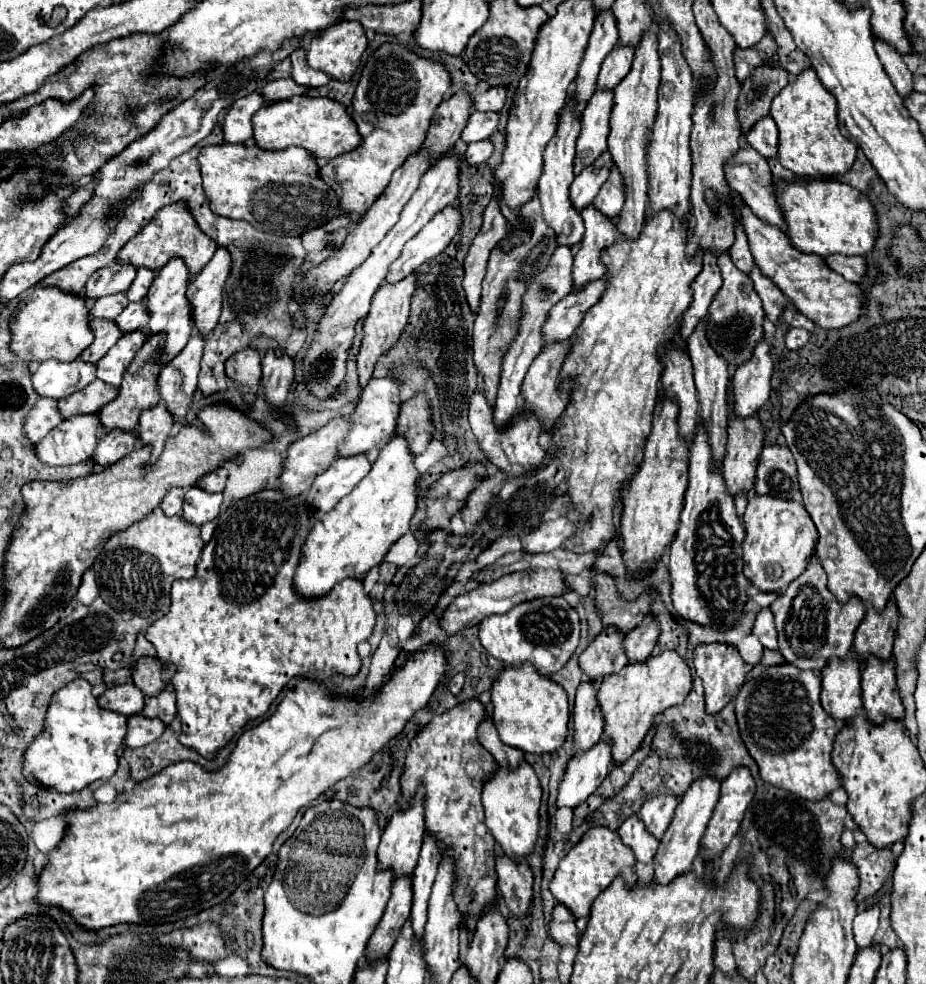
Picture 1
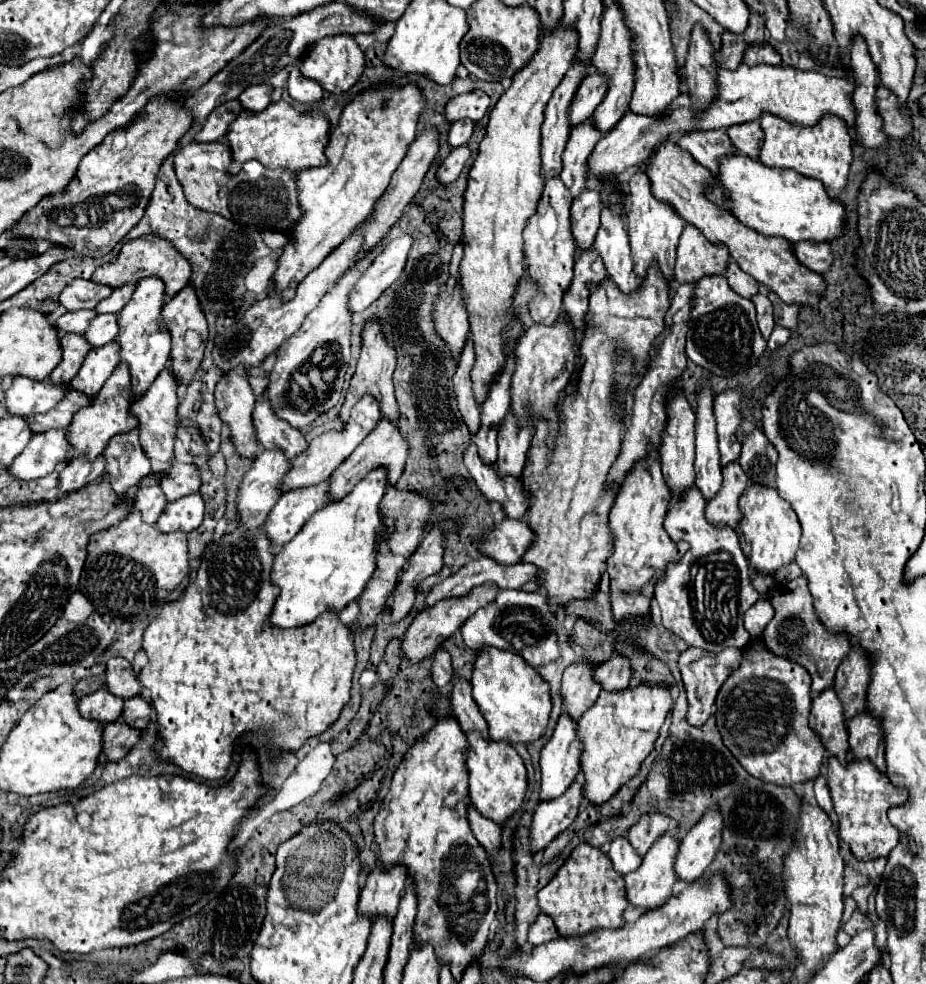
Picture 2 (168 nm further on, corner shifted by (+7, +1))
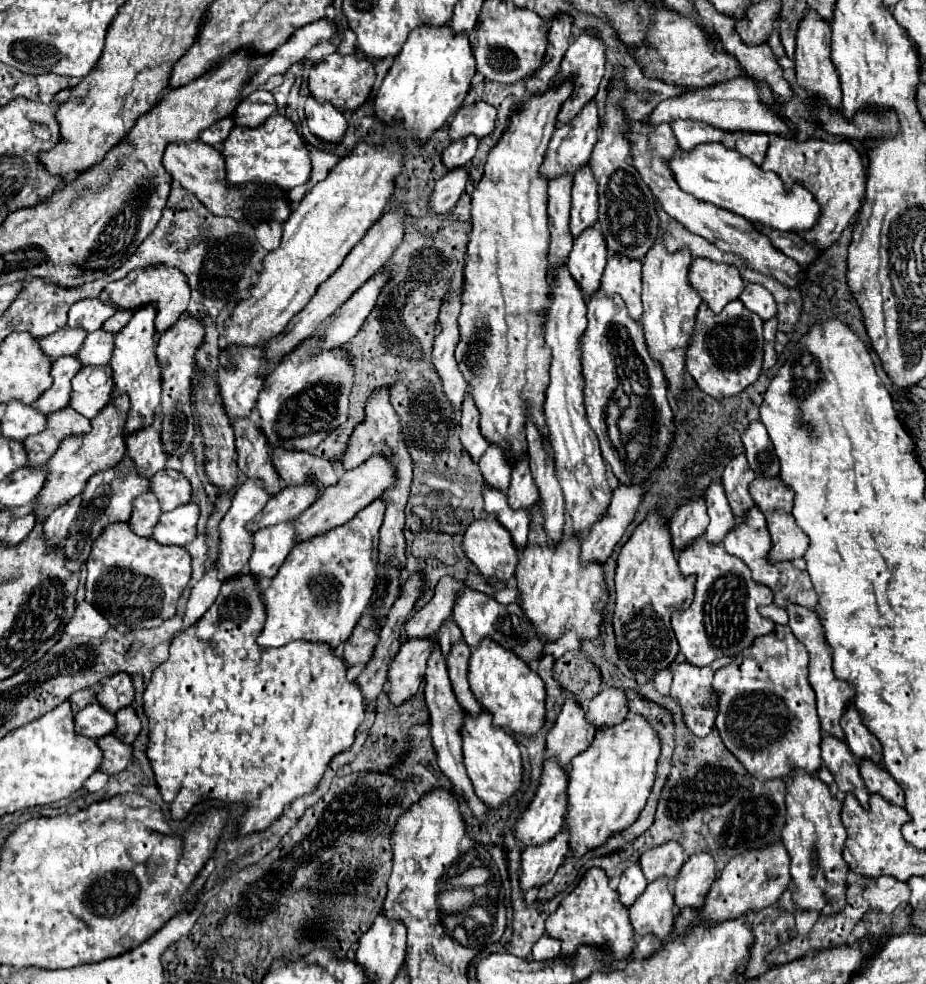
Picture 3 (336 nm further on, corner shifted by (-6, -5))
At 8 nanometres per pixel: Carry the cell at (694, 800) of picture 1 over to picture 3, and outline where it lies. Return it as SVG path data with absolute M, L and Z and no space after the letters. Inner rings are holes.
M658 878L658 882L652 882L644 890L644 894L640 894L640 898L630 906L628 912L634 934L652 934L654 938L660 938L660 942L668 940L676 914L670 880Z

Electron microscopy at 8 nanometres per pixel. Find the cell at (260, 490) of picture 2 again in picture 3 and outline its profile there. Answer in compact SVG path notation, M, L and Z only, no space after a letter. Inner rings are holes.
M246 480L244 486L240 486L234 494L232 506L226 512L226 516L222 518L218 532L220 532L220 548L218 548L218 558L216 558L216 568L218 568L218 580L224 582L224 578L234 578L238 574L242 574L250 554L252 554L252 532L248 532L244 526L246 522L250 522L260 510L262 506L268 502L268 494L262 488L262 484L258 480Z

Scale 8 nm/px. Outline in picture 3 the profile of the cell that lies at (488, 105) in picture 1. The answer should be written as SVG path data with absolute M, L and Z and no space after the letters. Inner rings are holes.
M478 100L472 104L464 104L456 112L448 132L452 140L462 140L470 134L476 138L484 138L494 130L494 126L496 126L496 108Z

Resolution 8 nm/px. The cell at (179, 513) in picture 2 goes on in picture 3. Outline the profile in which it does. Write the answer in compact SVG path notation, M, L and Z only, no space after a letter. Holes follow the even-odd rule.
M192 502L178 506L178 510L162 512L158 526L154 526L152 538L162 546L186 546L196 538L196 522L200 508Z

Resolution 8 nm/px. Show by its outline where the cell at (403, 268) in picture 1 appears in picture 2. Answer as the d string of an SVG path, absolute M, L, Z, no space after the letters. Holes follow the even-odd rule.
M401 234L391 240L391 244L375 258L363 278L357 282L353 292L349 294L349 310L361 312L369 304L373 304L397 276L401 276L401 268L405 268L409 250L415 244L413 234Z

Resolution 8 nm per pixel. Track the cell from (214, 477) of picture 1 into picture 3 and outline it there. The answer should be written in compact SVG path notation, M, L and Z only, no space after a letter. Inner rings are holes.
M164 468L150 478L150 490L156 494L164 512L174 510L190 500L190 482L176 470Z

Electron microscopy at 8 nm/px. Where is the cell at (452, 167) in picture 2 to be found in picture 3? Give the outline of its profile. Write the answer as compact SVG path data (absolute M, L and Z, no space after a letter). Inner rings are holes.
M464 168L450 170L444 178L440 178L428 196L430 212L438 216L448 214L456 206L460 194L464 192L466 180L468 180L468 172Z

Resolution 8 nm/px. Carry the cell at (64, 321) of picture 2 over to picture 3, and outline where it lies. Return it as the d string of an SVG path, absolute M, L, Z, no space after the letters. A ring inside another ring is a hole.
M62 328L52 336L46 336L40 340L42 352L54 362L60 356L72 356L76 354L76 350L80 348L80 344L84 342L86 332L84 330L72 330L72 328Z

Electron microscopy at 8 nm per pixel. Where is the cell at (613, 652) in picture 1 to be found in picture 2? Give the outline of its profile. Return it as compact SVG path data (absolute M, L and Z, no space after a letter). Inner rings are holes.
M585 660L565 668L561 694L565 702L565 714L569 714L573 720L579 720L581 714L593 706L601 692L601 684L597 684L593 672L593 664L585 664Z

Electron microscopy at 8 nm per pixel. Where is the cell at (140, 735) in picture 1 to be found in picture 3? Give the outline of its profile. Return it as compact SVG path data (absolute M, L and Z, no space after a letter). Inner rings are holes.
M114 734L102 736L98 740L98 748L102 750L102 766L98 768L100 772L106 772L108 776L122 772L132 758L132 746L120 742Z

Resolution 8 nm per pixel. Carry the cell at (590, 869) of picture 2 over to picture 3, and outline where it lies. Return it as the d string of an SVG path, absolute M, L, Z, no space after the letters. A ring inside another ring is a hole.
M590 868L584 874L584 878L578 882L578 886L572 890L572 894L568 894L564 898L564 902L558 906L558 910L548 916L546 936L542 936L534 944L532 958L536 962L558 958L560 956L558 940L562 942L562 954L566 954L566 958L572 958L580 944L588 944L588 946L594 946L594 948L608 950L612 954L612 960L626 960L632 954L632 950L634 950L634 930L630 926L628 908L624 908L620 904L618 892L610 890L608 876L606 876L604 870Z

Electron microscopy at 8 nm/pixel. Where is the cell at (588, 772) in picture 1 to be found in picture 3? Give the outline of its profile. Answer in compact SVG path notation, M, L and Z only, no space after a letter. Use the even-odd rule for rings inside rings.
M558 832L542 846L528 846L520 856L520 890L526 894L530 888L540 888L556 874L558 866L568 854L568 834Z

